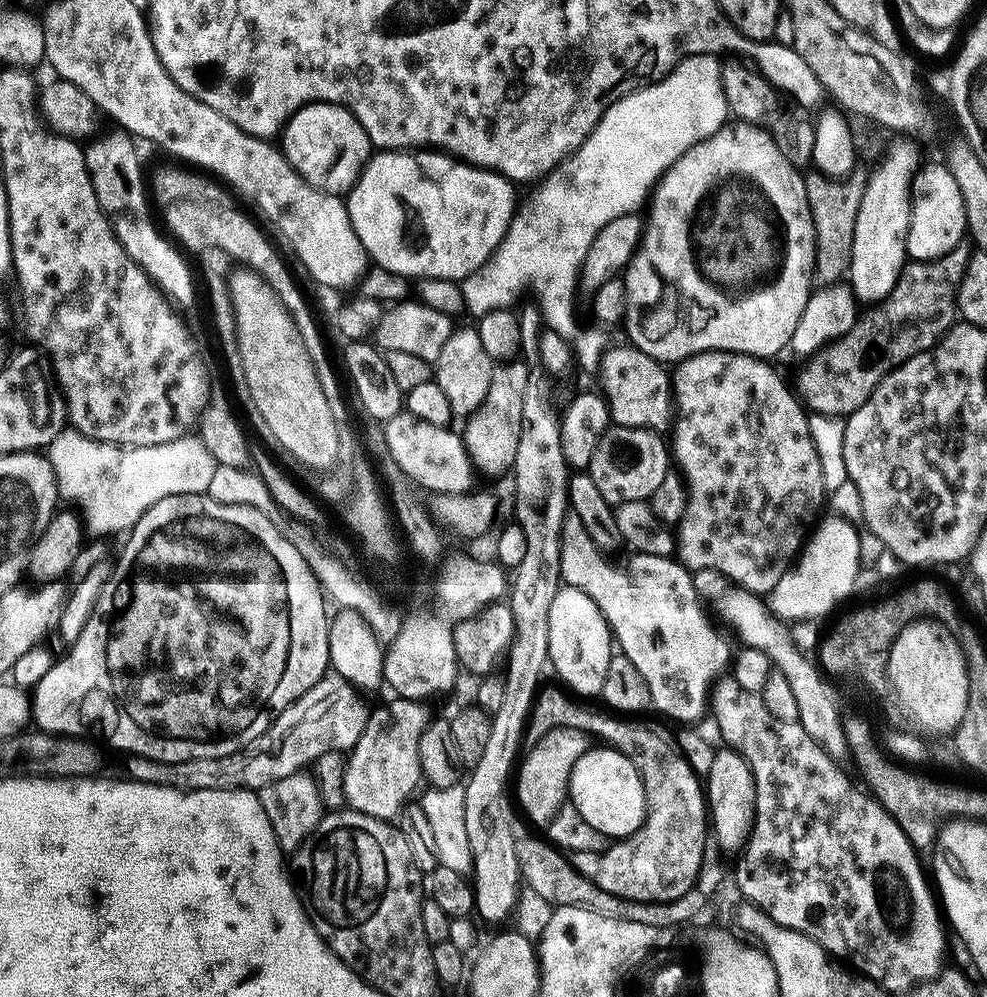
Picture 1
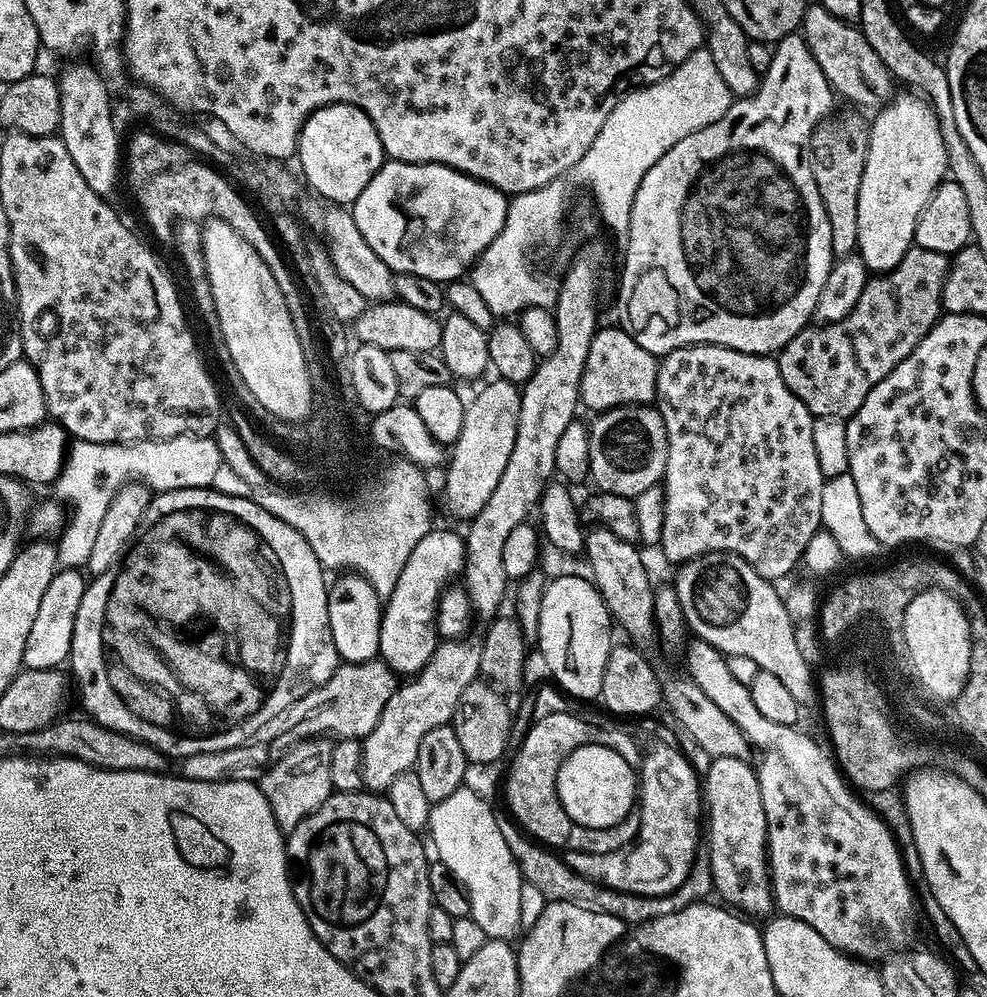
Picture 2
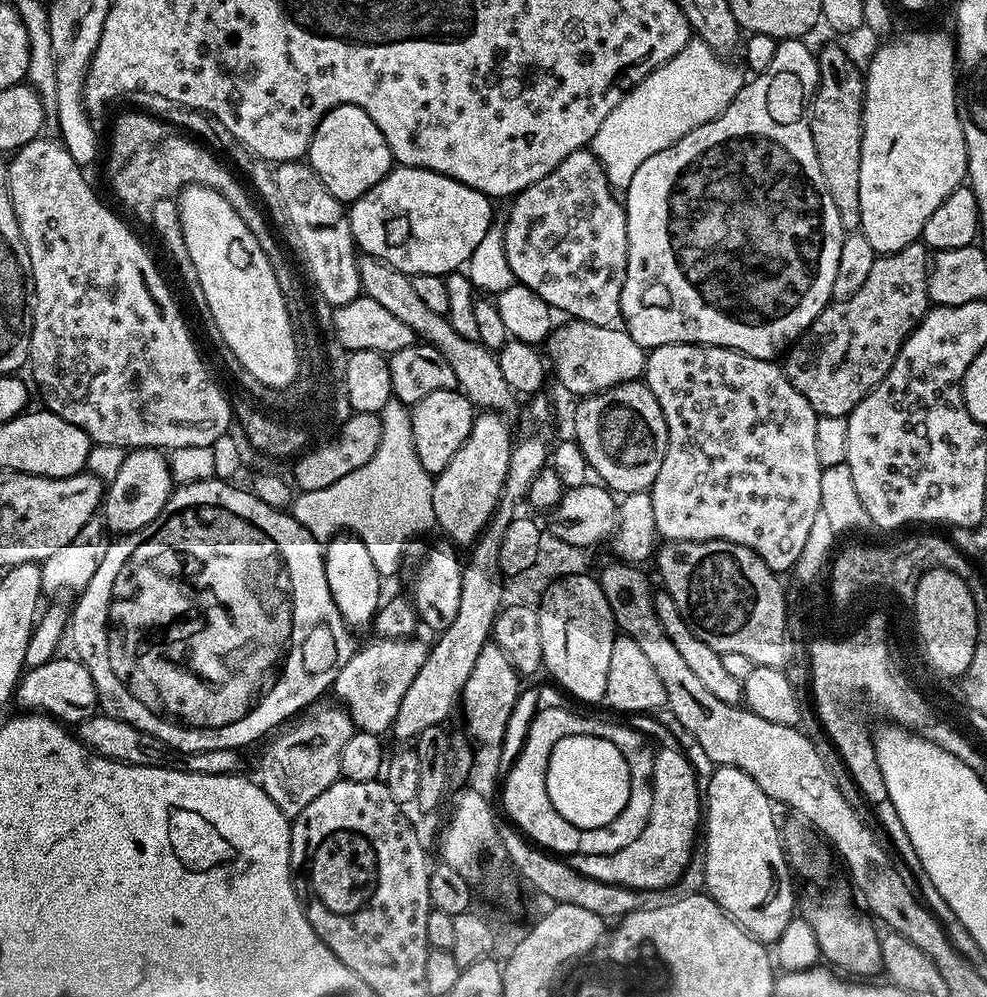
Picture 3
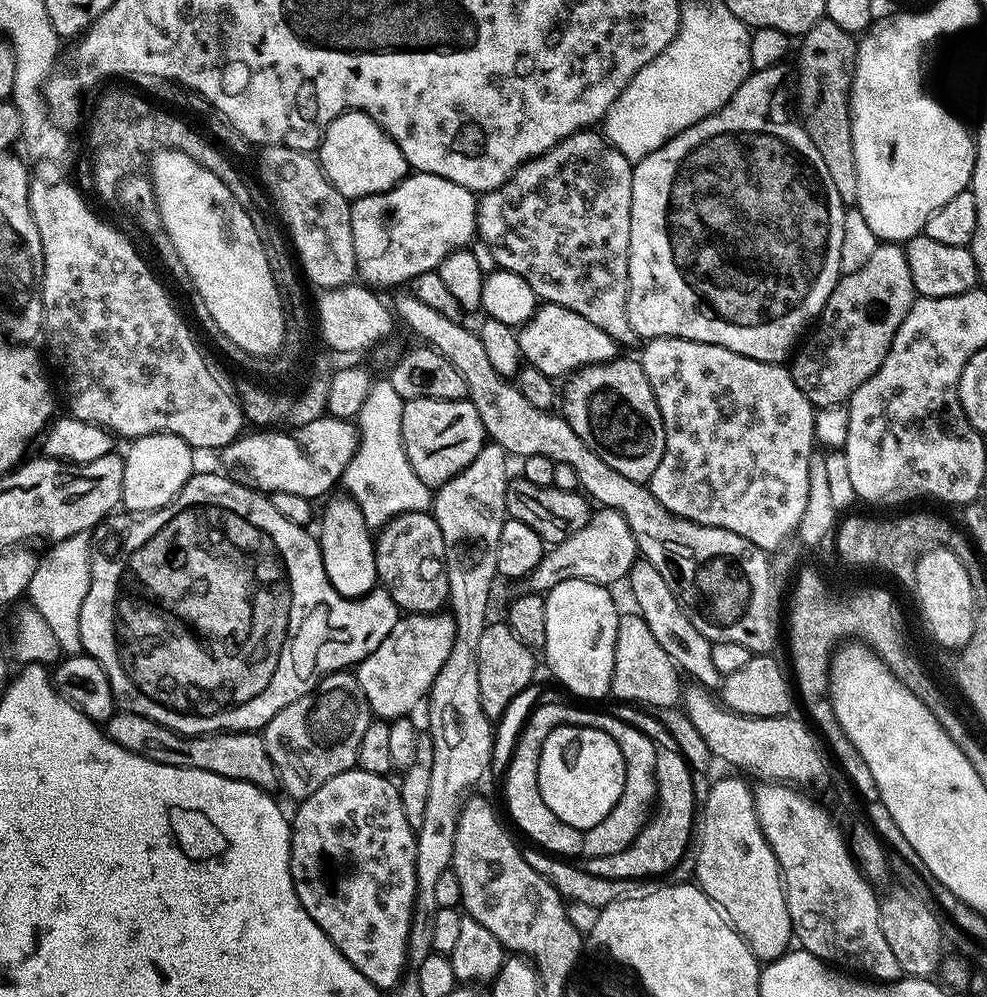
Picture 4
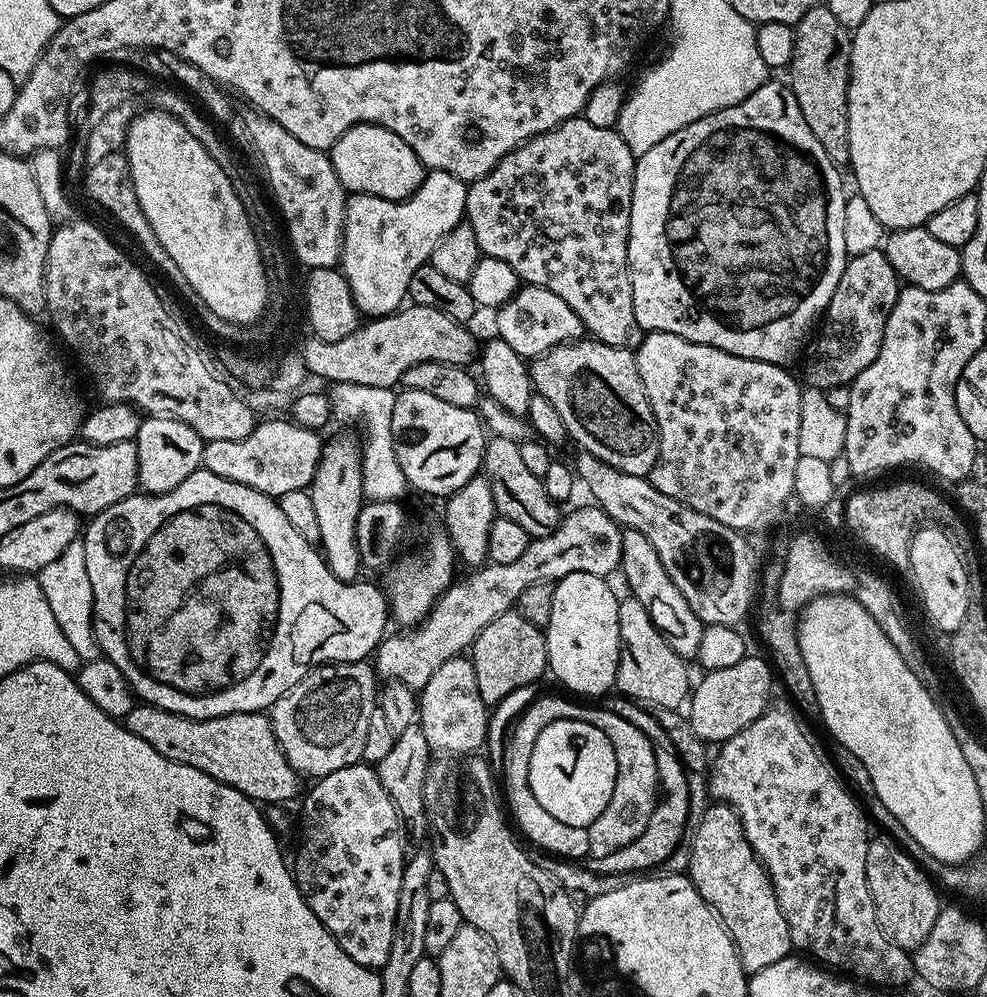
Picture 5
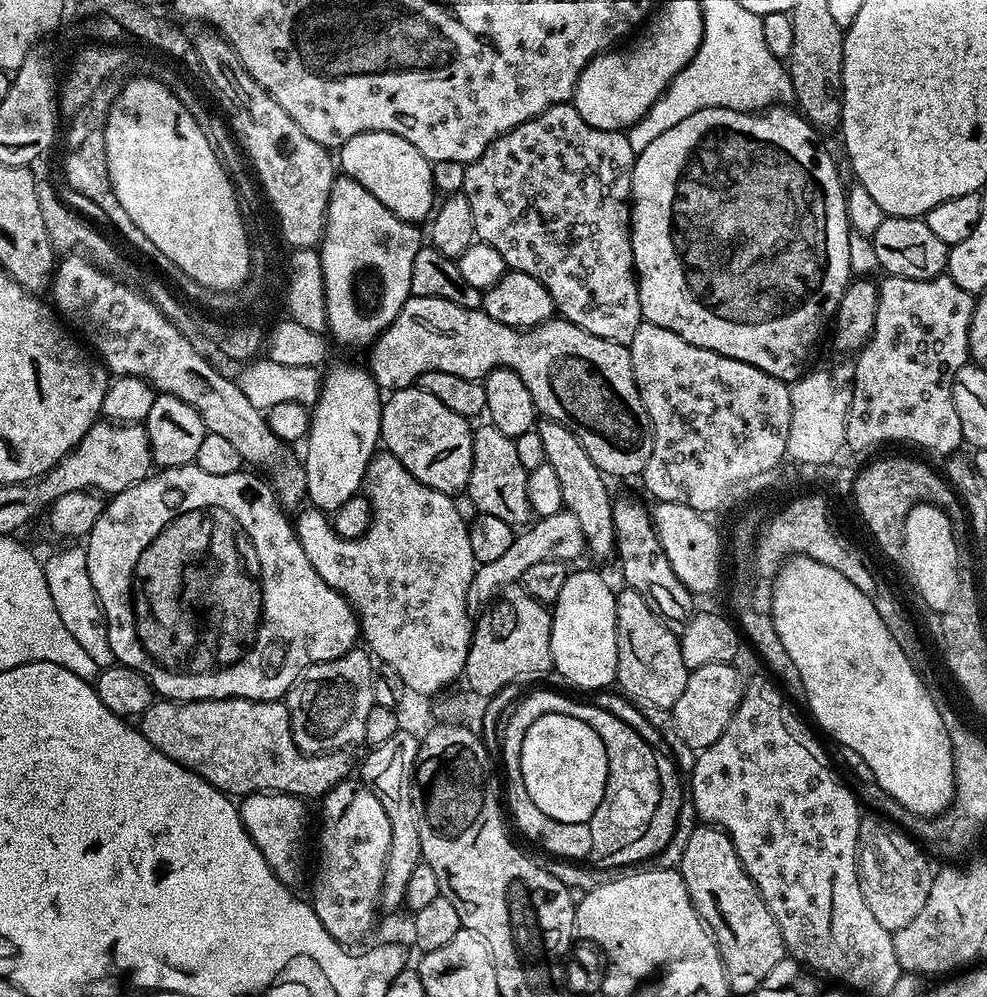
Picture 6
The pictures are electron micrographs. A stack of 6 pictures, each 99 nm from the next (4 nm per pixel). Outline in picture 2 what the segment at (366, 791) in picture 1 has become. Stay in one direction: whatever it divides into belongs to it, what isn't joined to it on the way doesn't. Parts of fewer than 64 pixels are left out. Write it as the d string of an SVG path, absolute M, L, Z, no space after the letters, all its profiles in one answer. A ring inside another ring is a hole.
M461 638L437 643L433 656L424 668L407 681L409 684L401 683L393 692L390 702L386 702L386 706L378 718L378 726L374 726L372 733L363 737L362 740L364 746L362 778L365 789L376 794L383 793L403 772L413 771L418 758L418 746L422 746L422 738L426 738L426 734L430 734L430 730L451 721L454 710L458 706L458 698L462 698L462 690L466 690L466 686L477 683L480 676L480 649L475 643L467 644L468 642L467 639Z

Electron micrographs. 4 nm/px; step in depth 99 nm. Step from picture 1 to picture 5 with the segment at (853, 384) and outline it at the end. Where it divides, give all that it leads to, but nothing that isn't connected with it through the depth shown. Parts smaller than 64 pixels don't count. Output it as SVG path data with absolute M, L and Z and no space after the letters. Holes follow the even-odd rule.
M880 249L866 250L866 254L858 254L851 257L848 264L842 270L842 278L838 278L838 286L834 286L834 294L830 298L827 308L822 313L824 325L820 328L820 337L804 364L804 376L807 387L827 390L832 387L851 385L853 380L878 358L882 350L882 338L886 330L886 322L890 318L890 310L894 310L894 302L898 298L902 281L896 275L894 266L886 258L886 254Z

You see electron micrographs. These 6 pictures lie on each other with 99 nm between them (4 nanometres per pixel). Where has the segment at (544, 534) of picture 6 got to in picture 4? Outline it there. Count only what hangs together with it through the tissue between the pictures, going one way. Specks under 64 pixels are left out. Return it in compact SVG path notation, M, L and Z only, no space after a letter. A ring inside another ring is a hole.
M600 508L588 517L586 526L578 534L570 534L561 544L553 544L545 551L538 566L530 575L531 591L546 594L558 582L589 580L595 584L613 586L627 577L638 559L636 539L622 514L613 508ZM404 614L393 624L390 634L382 638L382 646L374 650L366 659L355 665L354 675L360 684L373 717L391 722L400 716L408 716L416 708L416 703L423 701L432 688L442 662L450 658L450 650L456 637L456 622L448 614Z

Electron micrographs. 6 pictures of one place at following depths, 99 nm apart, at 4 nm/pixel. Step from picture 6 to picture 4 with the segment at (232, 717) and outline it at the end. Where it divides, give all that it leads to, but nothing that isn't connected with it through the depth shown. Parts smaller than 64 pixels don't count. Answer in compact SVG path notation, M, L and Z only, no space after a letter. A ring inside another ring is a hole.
M117 710L106 721L106 731L118 746L154 762L210 770L214 774L222 774L222 778L251 782L265 790L275 789L275 784L276 787L278 784L278 773L264 745L264 737L256 732L209 732L207 736L183 736L181 732L170 730L142 714L123 710Z

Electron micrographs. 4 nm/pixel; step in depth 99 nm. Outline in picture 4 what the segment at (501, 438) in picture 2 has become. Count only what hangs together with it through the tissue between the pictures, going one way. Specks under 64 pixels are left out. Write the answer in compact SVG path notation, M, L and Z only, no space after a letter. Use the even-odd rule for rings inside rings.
M491 442L485 443L484 448L478 450L478 458L474 458L474 462L470 462L470 466L466 466L466 470L462 470L457 476L450 478L450 482L446 482L441 488L435 489L434 499L431 501L430 511L434 519L438 522L438 530L442 530L442 542L446 542L448 604L450 605L450 615L456 622L456 637L454 638L454 646L450 650L450 658L446 658L446 662L442 662L442 670L438 670L438 674L432 683L432 688L428 691L426 697L426 705L428 704L428 728L426 728L426 732L427 735L432 737L434 766L430 770L430 794L426 794L426 810L424 811L424 818L418 825L418 835L416 837L416 900L412 903L412 921L410 922L408 930L407 961L407 963L412 966L419 966L422 962L426 962L428 956L433 955L432 926L434 923L434 917L438 911L436 903L434 902L434 881L437 880L440 874L442 874L442 870L448 868L452 863L452 846L454 844L454 838L456 837L456 820L460 816L462 801L473 791L473 789L475 789L472 787L483 778L484 771L486 771L492 764L492 728L494 728L494 724L493 721L488 719L488 716L482 710L482 702L478 698L478 658L476 657L476 647L478 646L478 638L482 638L485 627L490 620L490 617L488 617L488 599L492 596L492 583L494 583L495 580L498 580L498 573L496 571L496 567L498 566L498 537L502 535L502 526L508 516L508 507L506 506L506 494L510 491L508 463L510 463L510 457L508 453L502 450L502 446L498 446Z

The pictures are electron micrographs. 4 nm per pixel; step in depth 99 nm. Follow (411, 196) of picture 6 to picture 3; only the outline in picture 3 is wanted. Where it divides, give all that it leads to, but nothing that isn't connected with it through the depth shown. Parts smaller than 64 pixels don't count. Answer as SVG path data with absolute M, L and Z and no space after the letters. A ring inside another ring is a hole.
M343 104L330 111L320 120L316 133L308 147L306 163L318 174L318 178L342 202L351 202L366 194L394 167L392 151L378 126L362 110L353 104Z

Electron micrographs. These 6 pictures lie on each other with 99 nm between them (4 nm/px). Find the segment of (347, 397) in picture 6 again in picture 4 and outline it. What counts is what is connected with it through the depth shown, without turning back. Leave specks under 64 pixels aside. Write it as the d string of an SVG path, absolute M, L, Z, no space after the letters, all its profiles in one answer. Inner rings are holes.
M341 495L337 500L327 501L329 504L325 506L324 517L320 520L318 539L326 578L330 578L330 586L334 586L338 594L354 600L377 587L376 545L362 510L350 495Z

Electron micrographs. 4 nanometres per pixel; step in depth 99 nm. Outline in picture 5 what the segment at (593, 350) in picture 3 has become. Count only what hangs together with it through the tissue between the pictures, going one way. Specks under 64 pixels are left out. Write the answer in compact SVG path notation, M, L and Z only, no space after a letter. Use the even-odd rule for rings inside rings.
M524 284L516 289L516 293L498 309L495 309L495 335L506 346L512 347L518 355L525 358L535 358L560 344L571 344L585 335L584 323L550 290L537 284Z

